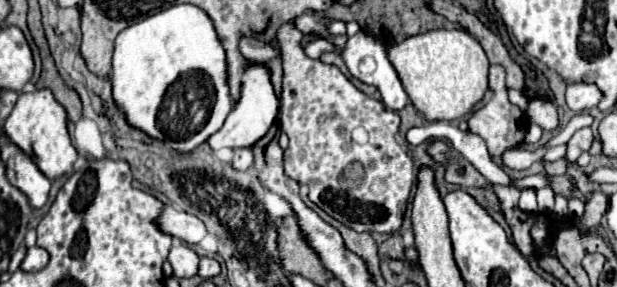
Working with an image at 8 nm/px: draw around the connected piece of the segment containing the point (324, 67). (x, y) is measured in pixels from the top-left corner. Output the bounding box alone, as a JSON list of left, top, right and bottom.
[276,22,416,232]

